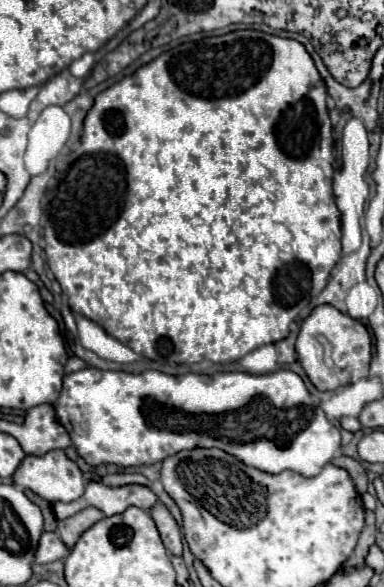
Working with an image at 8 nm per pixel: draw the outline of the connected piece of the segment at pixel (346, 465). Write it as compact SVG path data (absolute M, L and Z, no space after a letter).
M337 457L337 459L333 459L333 463L337 465L337 467L343 467L349 475L351 475L351 479L353 479L353 483L355 485L355 489L360 495L367 492L367 471L355 461L355 459L351 459L351 457Z

